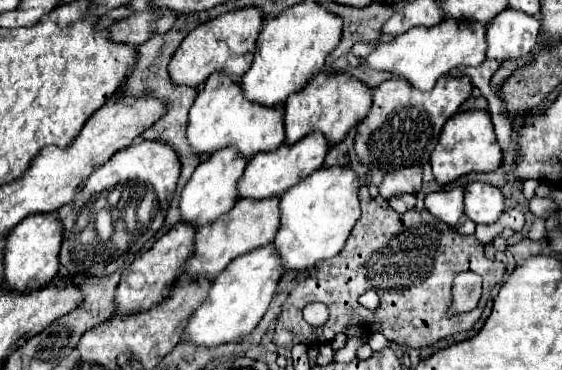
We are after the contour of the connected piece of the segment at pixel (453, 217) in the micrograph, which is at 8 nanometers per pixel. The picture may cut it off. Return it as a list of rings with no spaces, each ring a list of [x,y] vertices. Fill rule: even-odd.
[[[454,187],[450,191],[436,191],[426,195],[426,209],[438,217],[440,221],[456,227],[464,217],[464,203],[462,203],[462,187]]]

